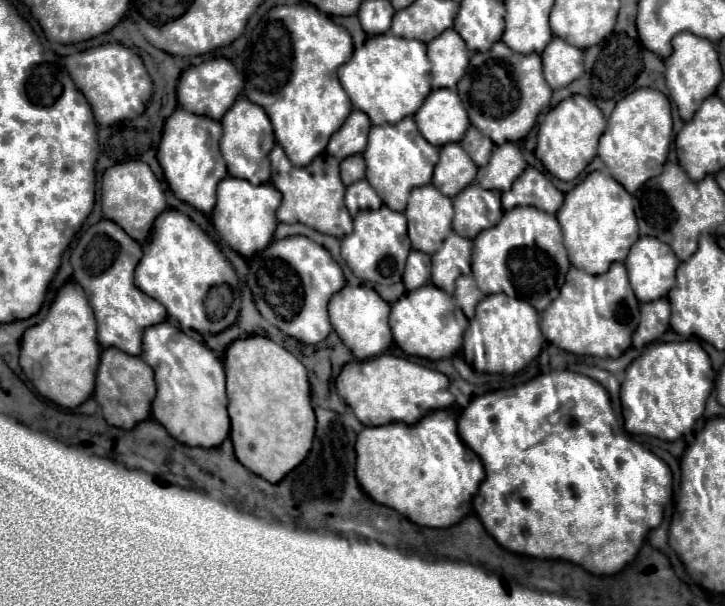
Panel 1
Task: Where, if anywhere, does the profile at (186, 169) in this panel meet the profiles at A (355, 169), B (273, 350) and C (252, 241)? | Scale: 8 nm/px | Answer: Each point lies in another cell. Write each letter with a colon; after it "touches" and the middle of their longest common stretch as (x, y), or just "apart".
A: apart
B: apart
C: touches (216, 194)

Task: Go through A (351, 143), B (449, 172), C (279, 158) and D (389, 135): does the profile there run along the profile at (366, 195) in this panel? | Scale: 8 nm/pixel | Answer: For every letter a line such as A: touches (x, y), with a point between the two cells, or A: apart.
A: apart
B: apart
C: touches (345, 204)
D: touches (371, 186)

